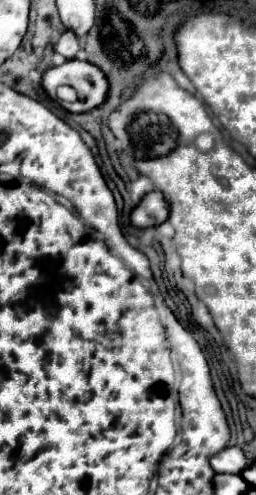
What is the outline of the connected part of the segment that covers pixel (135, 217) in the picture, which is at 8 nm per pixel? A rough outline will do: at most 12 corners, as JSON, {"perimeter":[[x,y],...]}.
{"perimeter":[[159,190],[147,192],[131,210],[131,224],[149,228],[169,216]]}

